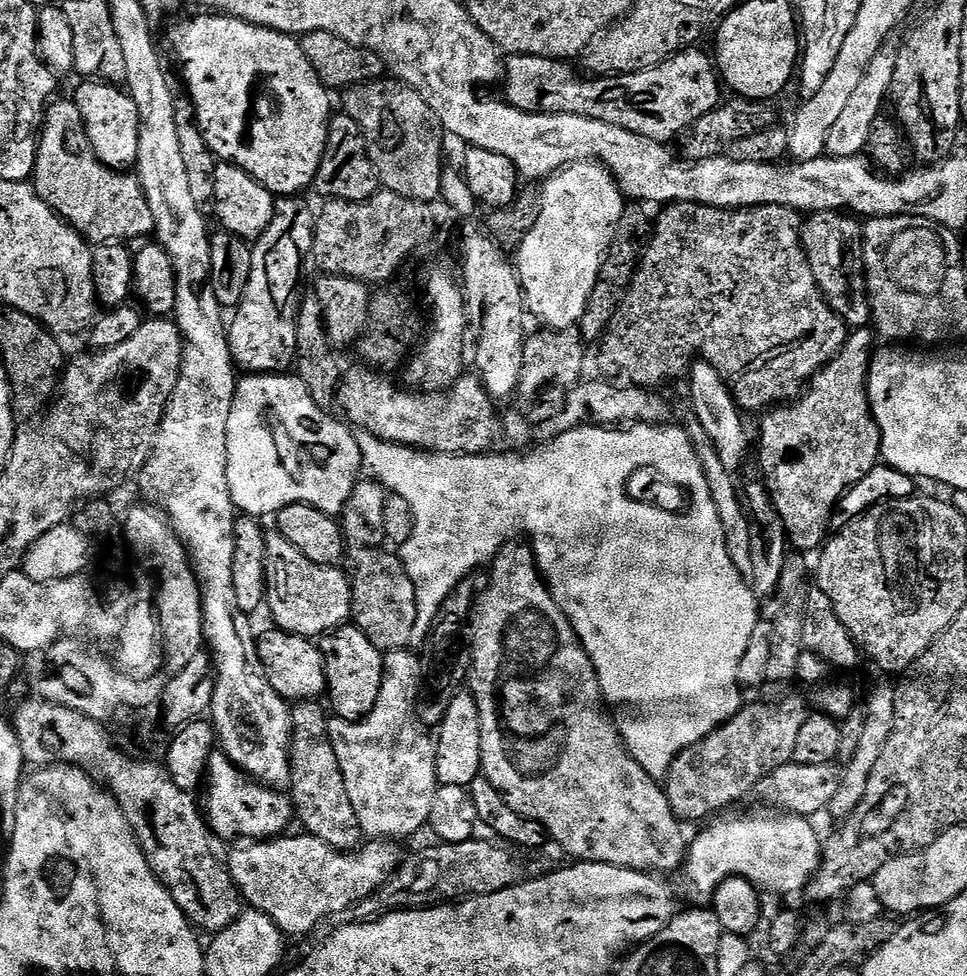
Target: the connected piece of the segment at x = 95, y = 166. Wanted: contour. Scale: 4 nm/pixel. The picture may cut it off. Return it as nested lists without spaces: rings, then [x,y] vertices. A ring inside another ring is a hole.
[[[72,98],[59,100],[49,103],[38,137],[34,173],[36,193],[93,245],[131,242],[139,236],[151,237],[156,223],[154,214],[150,214],[150,202],[140,185],[139,175],[105,166],[94,152],[94,146],[90,146],[81,105]],[[51,148],[64,156],[48,157]]]

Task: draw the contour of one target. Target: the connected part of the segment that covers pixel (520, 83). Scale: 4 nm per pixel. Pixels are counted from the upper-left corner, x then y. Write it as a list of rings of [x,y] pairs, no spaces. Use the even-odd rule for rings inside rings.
[[[685,50],[664,60],[658,66],[647,68],[641,72],[632,72],[629,76],[598,76],[583,80],[572,69],[571,63],[562,60],[551,60],[541,56],[507,57],[503,65],[502,85],[503,99],[512,107],[523,112],[534,112],[542,116],[585,116],[598,122],[606,122],[610,126],[618,126],[622,130],[630,130],[642,138],[650,138],[661,142],[672,142],[672,139],[687,132],[693,122],[710,114],[721,103],[720,88],[722,80],[718,75],[717,65],[713,57],[704,52]]]

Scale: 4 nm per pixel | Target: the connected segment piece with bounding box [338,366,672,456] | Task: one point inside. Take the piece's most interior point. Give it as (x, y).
(462, 420)

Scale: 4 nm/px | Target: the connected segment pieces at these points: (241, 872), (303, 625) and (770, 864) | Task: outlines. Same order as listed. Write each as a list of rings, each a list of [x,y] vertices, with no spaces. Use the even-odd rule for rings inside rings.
[[[292,835],[277,836],[274,840],[244,842],[233,847],[236,849],[226,856],[228,873],[247,907],[269,916],[288,938],[304,936],[315,924],[320,924],[323,920],[325,923],[334,914],[362,902],[391,879],[402,863],[401,845],[390,840],[372,840],[351,852],[340,852],[317,836]]]
[[[269,531],[266,536],[266,608],[272,611],[272,620],[277,629],[290,634],[298,634],[309,638],[323,638],[335,628],[345,627],[353,619],[352,582],[343,567],[330,564],[315,564],[306,558],[288,541],[281,532]]]
[[[756,812],[753,816],[732,816],[729,820],[712,822],[717,824],[709,823],[709,828],[689,843],[682,872],[705,894],[715,892],[718,885],[731,876],[746,878],[765,893],[803,893],[820,868],[821,837],[816,837],[811,819],[791,814],[775,815]]]

